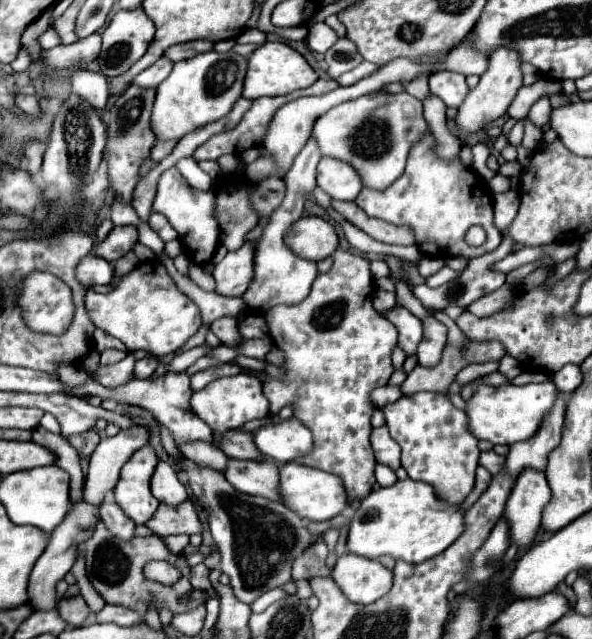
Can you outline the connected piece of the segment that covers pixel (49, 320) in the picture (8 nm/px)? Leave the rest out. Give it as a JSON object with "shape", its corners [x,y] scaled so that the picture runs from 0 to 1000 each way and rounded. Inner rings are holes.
{"shape":[[[57,424],[51,437],[41,437],[34,480],[47,512],[95,524],[115,512],[125,490],[115,446],[91,430],[68,424]]]}

